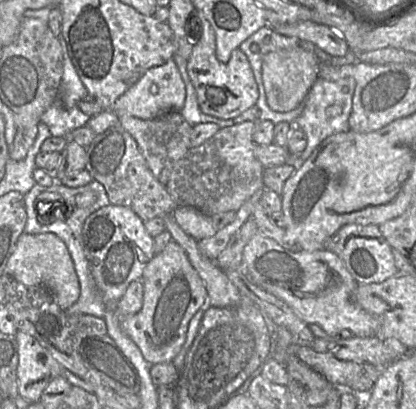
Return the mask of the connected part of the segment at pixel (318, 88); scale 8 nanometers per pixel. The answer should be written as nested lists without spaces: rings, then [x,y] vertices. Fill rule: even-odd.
[[[319,77],[315,81],[304,101],[303,112],[294,122],[294,125],[302,129],[307,137],[307,144],[303,152],[299,156],[293,156],[298,157],[298,162],[305,161],[311,155],[314,149],[327,137],[350,130],[349,117],[352,111],[352,97],[355,86],[356,81],[353,77],[346,77],[337,81],[329,81]]]

